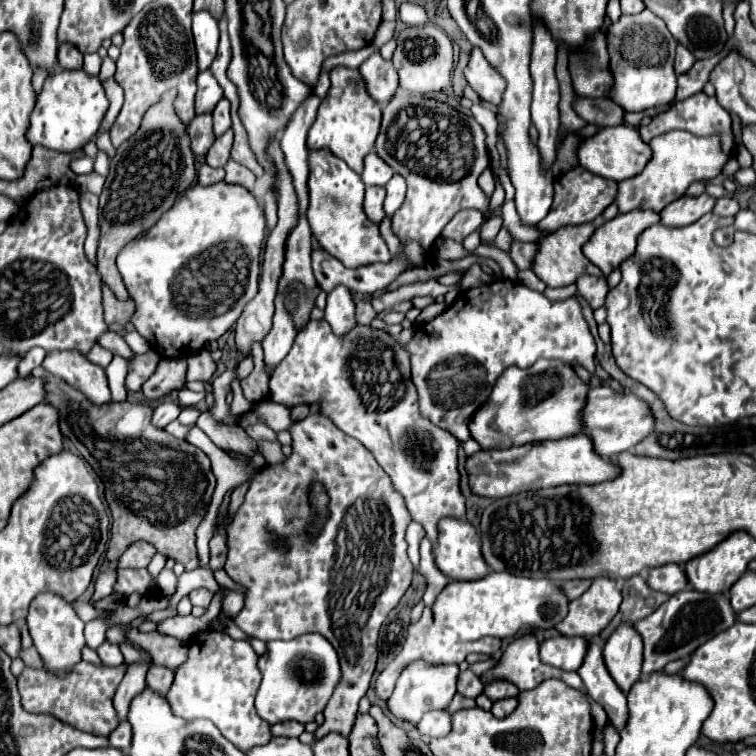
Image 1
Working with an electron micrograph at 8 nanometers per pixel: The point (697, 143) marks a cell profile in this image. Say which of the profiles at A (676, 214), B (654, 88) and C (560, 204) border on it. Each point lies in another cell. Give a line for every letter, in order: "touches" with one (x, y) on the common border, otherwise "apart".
A: touches (671, 202)
B: apart
C: touches (617, 192)

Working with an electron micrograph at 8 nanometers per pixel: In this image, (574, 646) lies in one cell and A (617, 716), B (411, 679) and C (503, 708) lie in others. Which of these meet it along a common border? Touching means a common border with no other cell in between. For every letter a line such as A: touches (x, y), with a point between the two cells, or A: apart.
A: touches (585, 655)
B: apart
C: apart

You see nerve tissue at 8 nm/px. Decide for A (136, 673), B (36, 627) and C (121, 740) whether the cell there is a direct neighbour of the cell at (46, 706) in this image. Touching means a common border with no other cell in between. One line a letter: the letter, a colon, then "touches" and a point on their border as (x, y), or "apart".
A: touches (115, 692)
B: touches (59, 676)
C: touches (114, 729)

